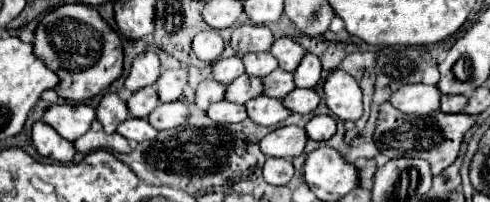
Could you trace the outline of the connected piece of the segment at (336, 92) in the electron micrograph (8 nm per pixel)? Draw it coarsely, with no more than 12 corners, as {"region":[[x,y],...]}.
{"region":[[341,68],[323,84],[325,102],[337,118],[363,114],[361,90]]}

